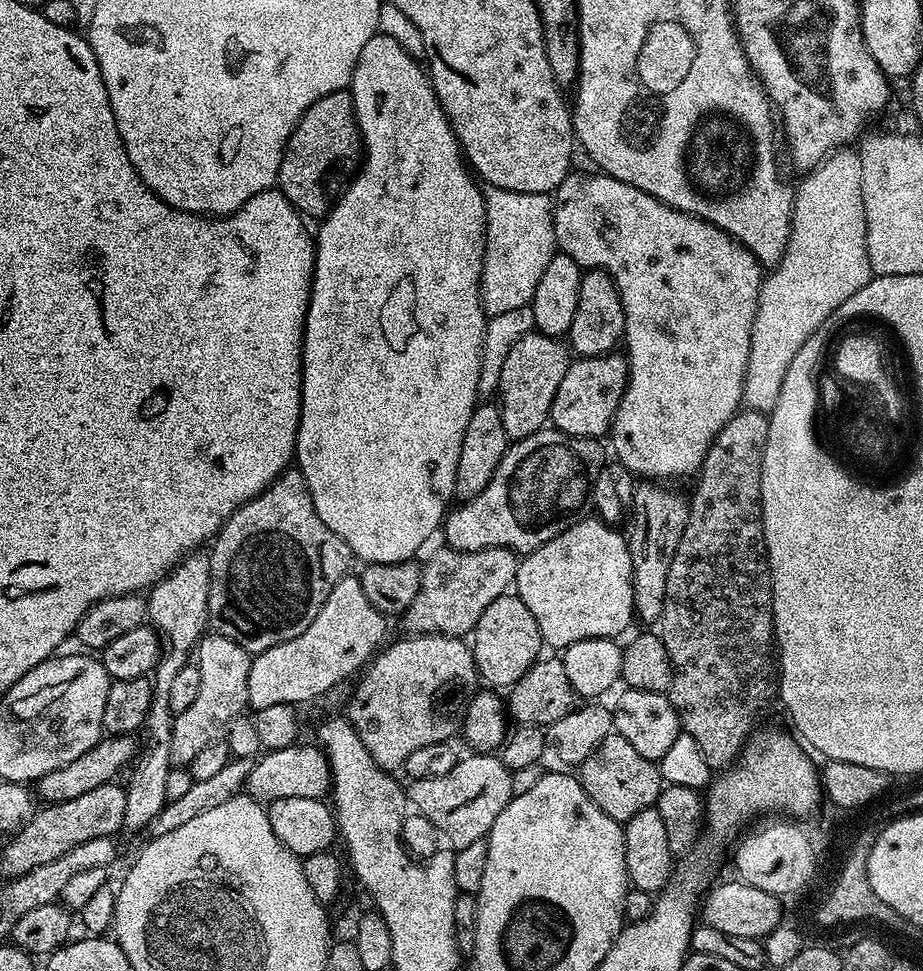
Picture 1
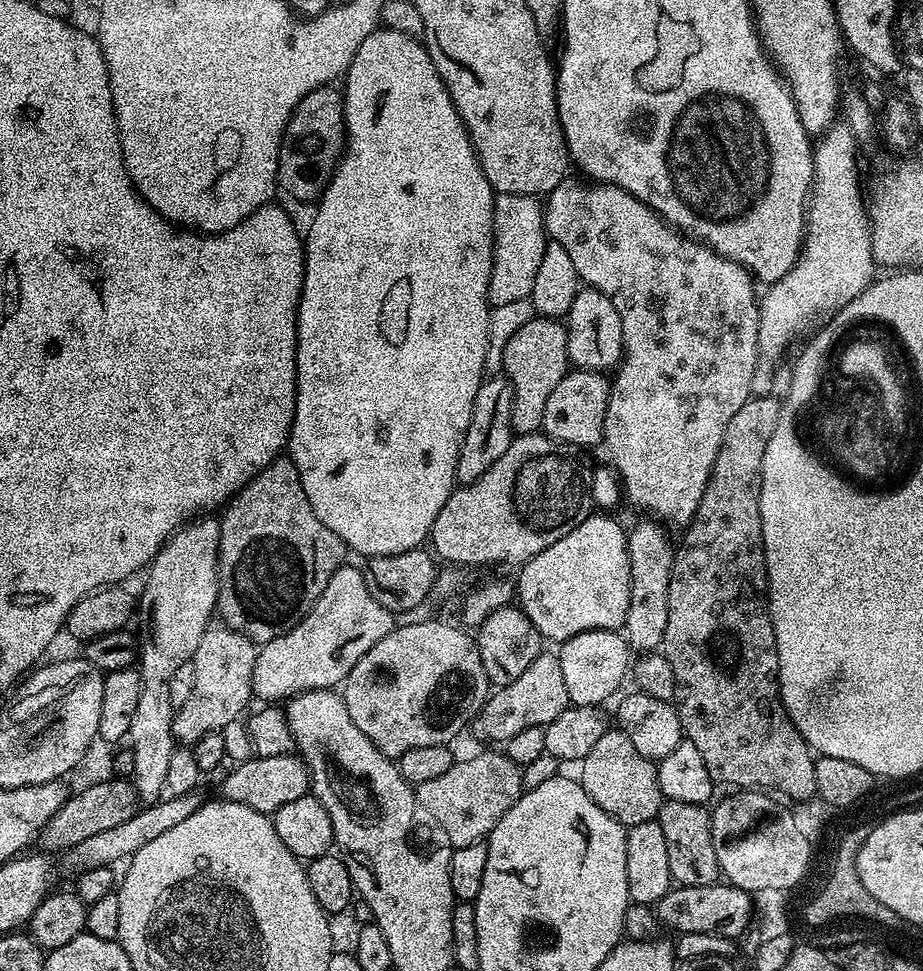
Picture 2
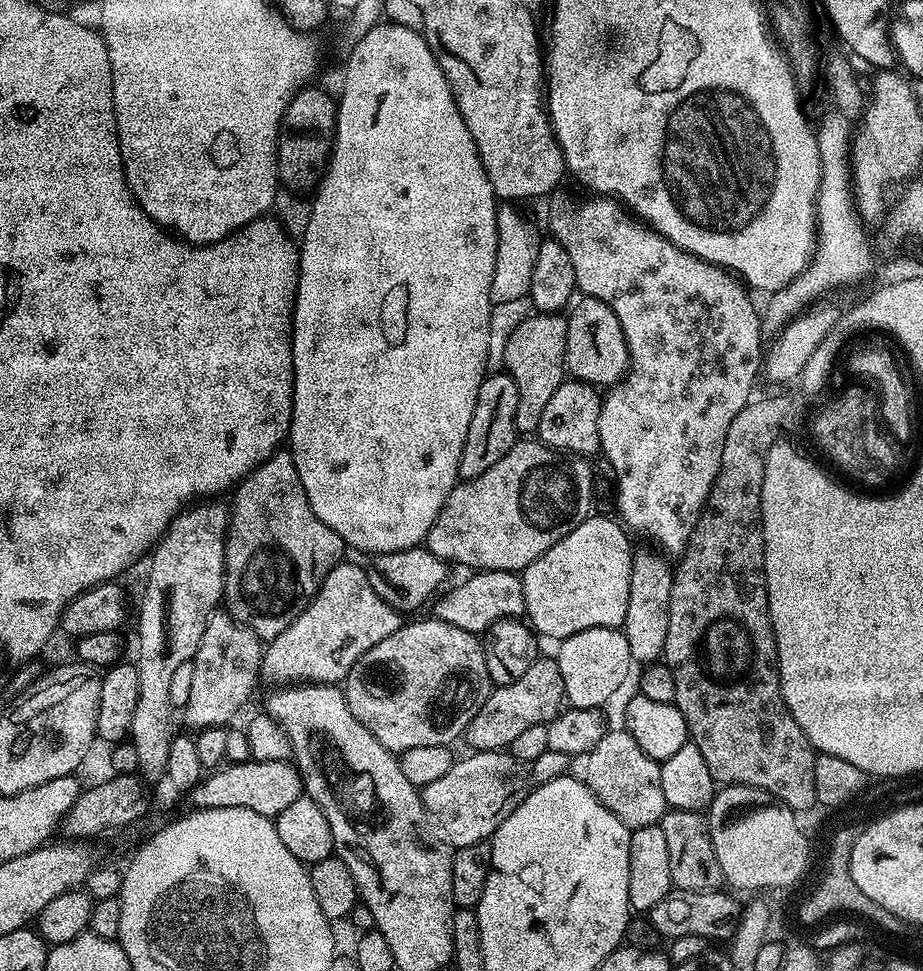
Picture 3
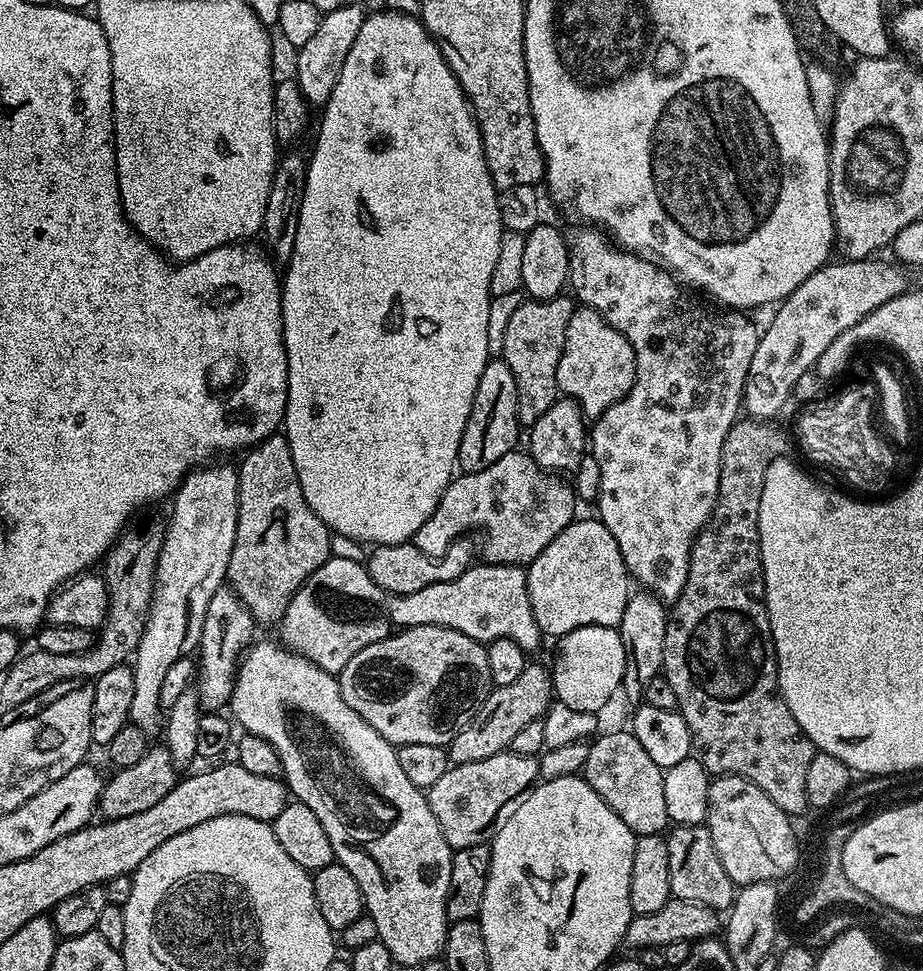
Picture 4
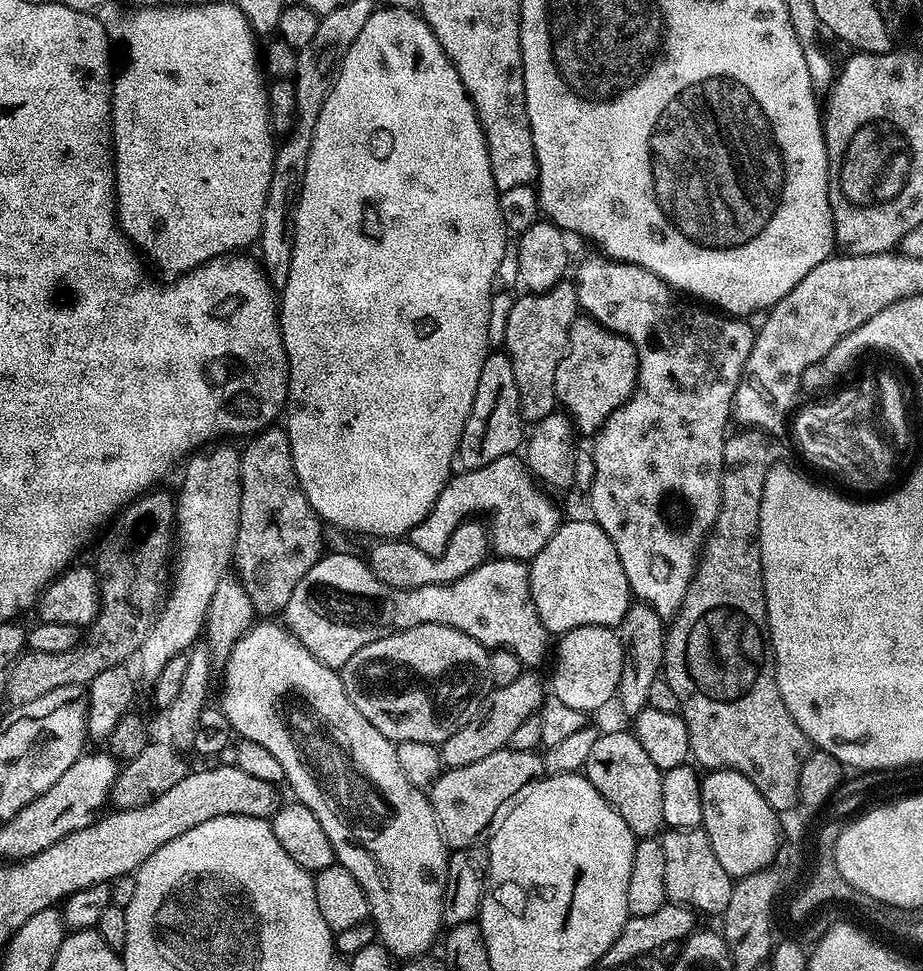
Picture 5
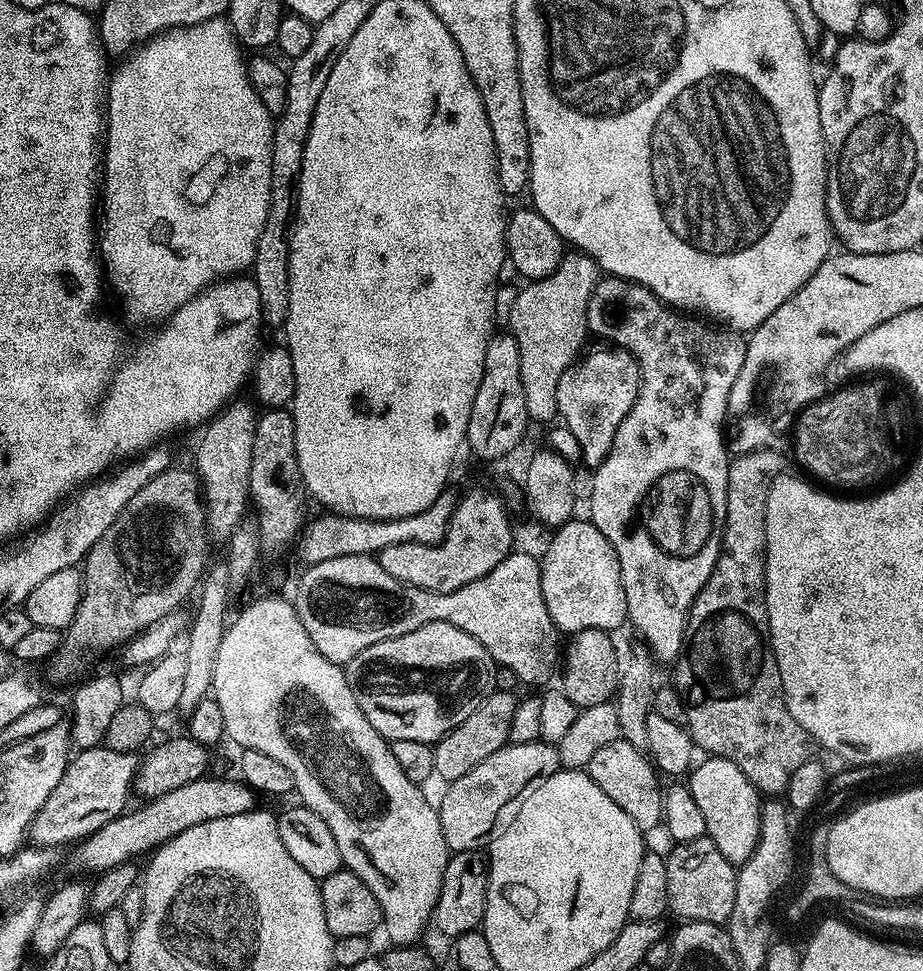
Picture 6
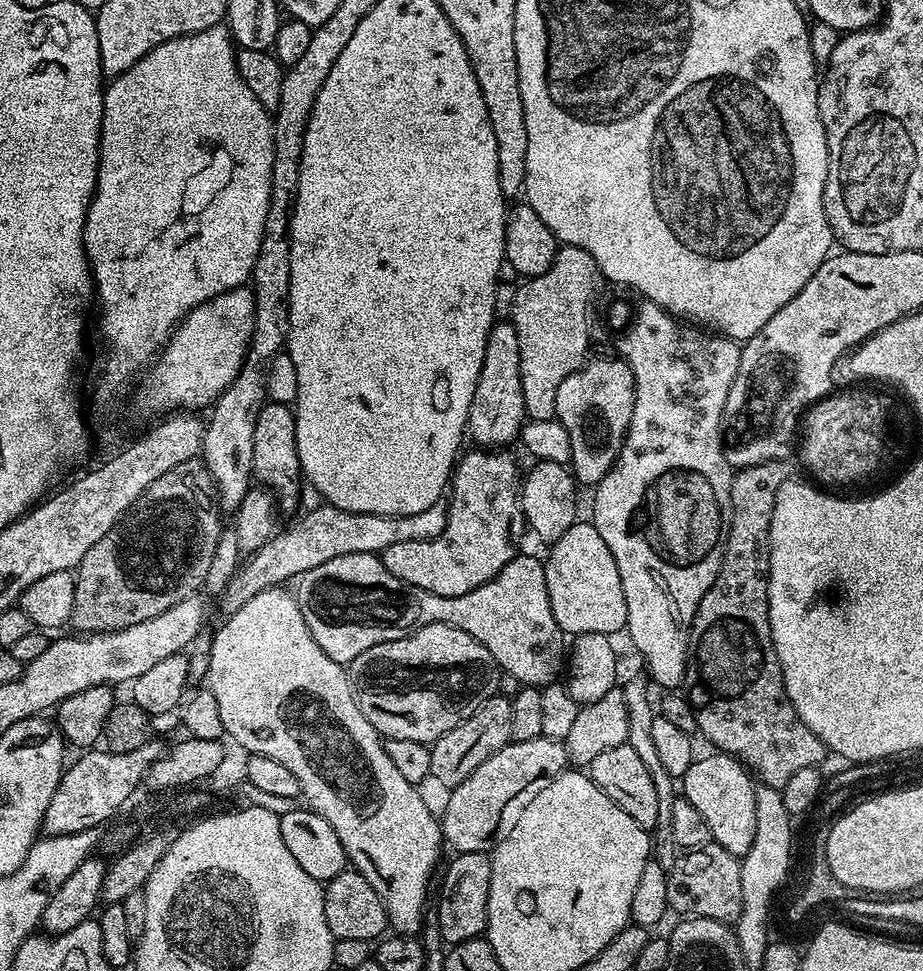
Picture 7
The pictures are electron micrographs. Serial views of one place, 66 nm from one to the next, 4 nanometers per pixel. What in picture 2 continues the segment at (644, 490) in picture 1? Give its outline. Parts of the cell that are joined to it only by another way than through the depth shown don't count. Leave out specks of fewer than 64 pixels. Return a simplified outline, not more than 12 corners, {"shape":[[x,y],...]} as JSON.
{"shape":[[647,518],[627,533],[633,653],[659,649],[674,544]]}

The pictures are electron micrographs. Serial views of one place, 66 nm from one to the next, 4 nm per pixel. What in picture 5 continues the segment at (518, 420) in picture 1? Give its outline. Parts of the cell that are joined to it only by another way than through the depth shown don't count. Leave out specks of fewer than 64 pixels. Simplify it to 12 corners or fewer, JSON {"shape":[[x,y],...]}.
{"shape":[[575,283],[516,296],[502,348],[520,414],[557,411]]}

